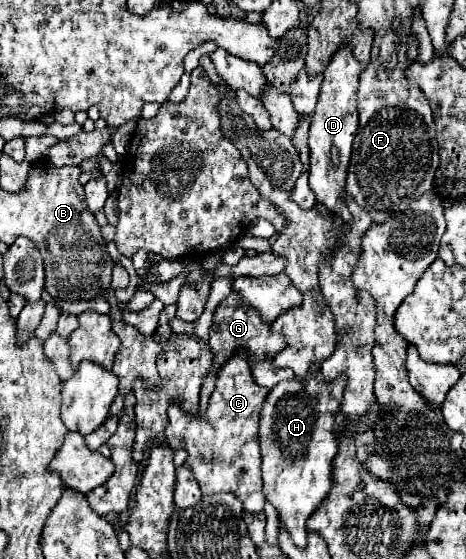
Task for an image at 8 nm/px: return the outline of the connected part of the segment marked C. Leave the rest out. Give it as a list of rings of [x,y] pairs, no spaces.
[[[243,353],[231,357],[225,367],[217,373],[215,391],[211,393],[207,419],[199,419],[193,425],[175,425],[169,421],[165,437],[171,449],[185,449],[189,469],[193,471],[201,491],[205,495],[233,493],[243,501],[245,511],[263,511],[265,495],[261,491],[261,455],[259,455],[259,413],[267,397],[267,389],[257,385],[251,377],[251,367]]]

